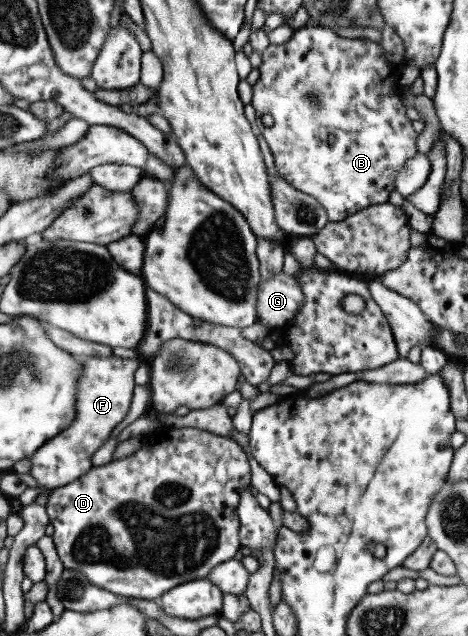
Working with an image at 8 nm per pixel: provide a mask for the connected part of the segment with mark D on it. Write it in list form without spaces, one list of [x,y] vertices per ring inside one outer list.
[[[160,425],[160,427],[146,433],[140,447],[128,457],[110,460],[101,466],[92,466],[84,475],[69,484],[51,490],[44,508],[48,521],[53,527],[52,543],[63,569],[78,571],[82,573],[90,586],[123,596],[126,599],[151,600],[160,597],[179,584],[190,582],[192,579],[206,578],[212,567],[232,559],[238,549],[243,549],[239,544],[239,521],[236,515],[236,506],[238,506],[240,490],[249,483],[250,465],[248,465],[248,459],[234,440],[198,428],[170,428]]]

